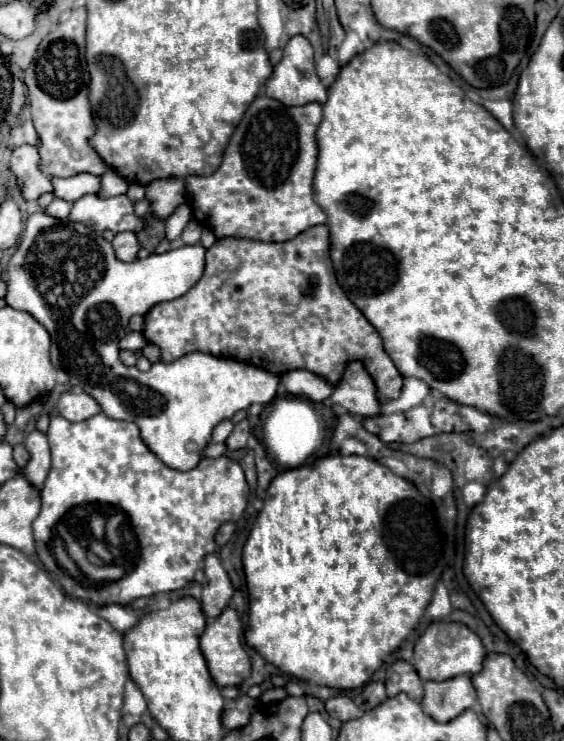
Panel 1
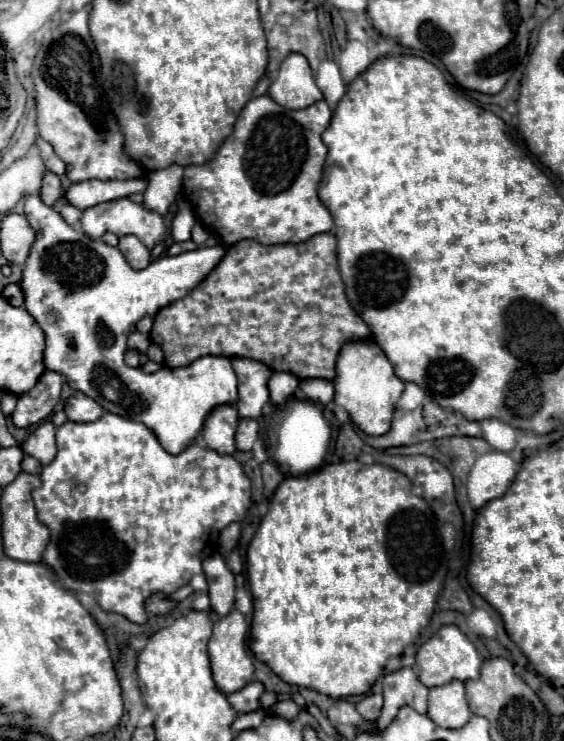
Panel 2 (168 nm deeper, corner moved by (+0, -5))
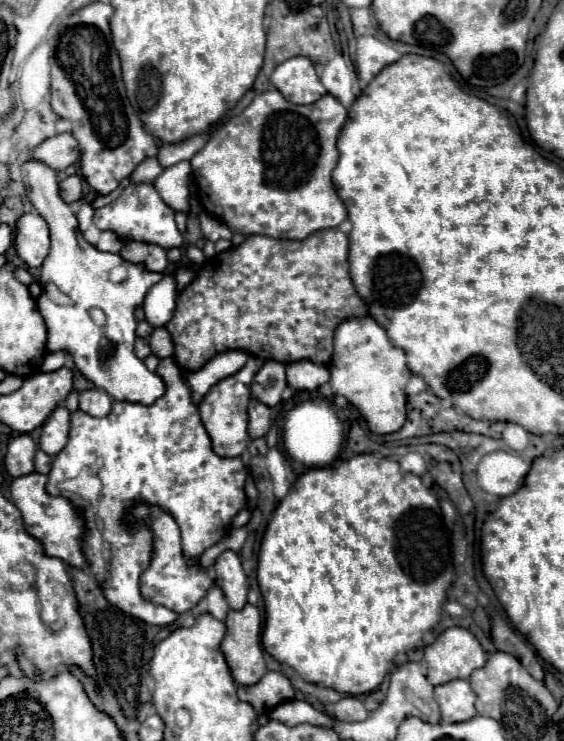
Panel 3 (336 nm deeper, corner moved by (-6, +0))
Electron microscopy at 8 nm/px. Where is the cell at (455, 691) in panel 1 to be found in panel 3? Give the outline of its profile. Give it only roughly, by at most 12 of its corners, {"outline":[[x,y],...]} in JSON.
{"outline":[[464,679],[438,685],[444,723],[476,715],[476,695]]}

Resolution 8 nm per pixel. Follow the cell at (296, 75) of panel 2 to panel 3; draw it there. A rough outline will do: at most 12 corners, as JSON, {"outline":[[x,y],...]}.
{"outline":[[308,57],[282,61],[270,83],[290,103],[326,95]]}

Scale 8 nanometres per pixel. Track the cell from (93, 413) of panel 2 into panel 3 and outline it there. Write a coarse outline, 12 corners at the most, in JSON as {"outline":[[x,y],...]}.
{"outline":[[104,389],[80,393],[80,409],[94,417],[106,417],[112,397]]}

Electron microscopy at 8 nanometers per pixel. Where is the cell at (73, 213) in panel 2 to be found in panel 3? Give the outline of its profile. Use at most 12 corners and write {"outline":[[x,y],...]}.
{"outline":[[84,203],[78,211],[78,227],[84,233],[92,225],[92,207]]}

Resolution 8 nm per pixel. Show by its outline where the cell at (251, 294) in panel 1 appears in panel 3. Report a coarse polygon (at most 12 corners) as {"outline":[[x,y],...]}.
{"outline":[[250,235],[200,267],[168,333],[224,351],[328,365],[368,307],[348,235]]}

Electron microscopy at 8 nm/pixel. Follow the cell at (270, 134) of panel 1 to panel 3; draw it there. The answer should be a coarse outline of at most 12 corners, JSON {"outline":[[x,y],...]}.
{"outline":[[258,93],[190,163],[234,233],[306,239],[348,111]]}

